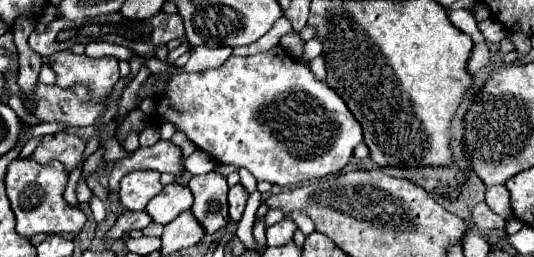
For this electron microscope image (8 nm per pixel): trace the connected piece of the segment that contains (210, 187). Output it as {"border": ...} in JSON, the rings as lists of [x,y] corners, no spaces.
{"border":[[[210,172],[204,176],[192,176],[190,192],[194,196],[192,214],[200,220],[206,234],[214,234],[222,226],[226,226],[228,218],[228,184],[226,178],[218,172]]]}

